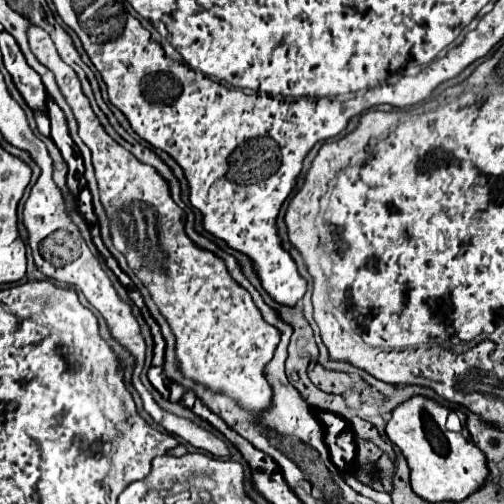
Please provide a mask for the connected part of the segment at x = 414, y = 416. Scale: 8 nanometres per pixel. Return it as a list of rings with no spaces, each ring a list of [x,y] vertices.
[[[412,397],[400,407],[392,411],[392,417],[386,425],[388,439],[398,445],[410,465],[410,483],[414,493],[430,503],[442,501],[464,501],[486,483],[488,469],[486,469],[486,455],[470,441],[466,419],[462,415],[462,431],[452,433],[446,431],[444,423],[450,409],[438,405],[436,401],[424,397]]]

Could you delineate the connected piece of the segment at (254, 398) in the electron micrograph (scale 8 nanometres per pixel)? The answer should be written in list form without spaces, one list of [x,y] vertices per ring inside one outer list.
[[[32,25],[28,29],[28,39],[36,59],[54,73],[58,89],[76,117],[78,135],[92,151],[100,199],[110,217],[110,231],[116,249],[126,255],[130,269],[140,281],[144,281],[154,303],[170,323],[176,335],[176,349],[184,375],[232,397],[250,413],[262,413],[262,409],[270,405],[272,397],[272,389],[262,371],[280,341],[278,329],[262,319],[250,295],[234,283],[216,255],[198,249],[190,239],[182,241],[185,214],[168,193],[166,181],[154,167],[140,163],[102,129],[82,93],[74,69],[58,57],[50,35]]]

